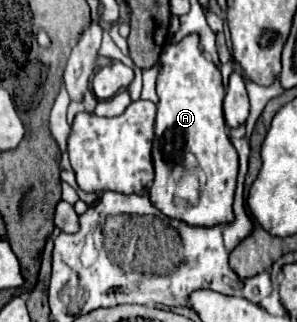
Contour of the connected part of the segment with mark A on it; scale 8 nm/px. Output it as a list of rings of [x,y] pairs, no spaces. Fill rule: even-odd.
[[[186,36],[172,48],[164,48],[160,56],[160,74],[156,90],[160,96],[156,116],[156,136],[152,146],[154,180],[150,184],[148,198],[164,216],[182,220],[188,226],[224,226],[234,222],[232,202],[238,178],[238,152],[230,142],[230,128],[226,126],[222,100],[224,86],[220,70],[198,50],[198,36]],[[190,152],[196,156],[198,168],[206,174],[206,182],[200,184],[200,200],[194,208],[174,210],[174,188],[184,176],[182,156]]]

